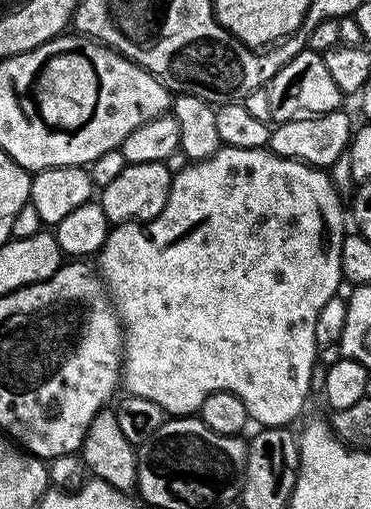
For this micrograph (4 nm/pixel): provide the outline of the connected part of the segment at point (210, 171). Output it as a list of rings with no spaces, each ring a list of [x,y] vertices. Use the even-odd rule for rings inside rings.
[[[223,146],[223,147],[221,147],[221,148],[219,148],[219,150],[218,150],[218,153],[216,153],[216,155],[215,155],[215,156],[213,156],[213,157],[212,157],[212,158],[208,158],[208,159],[207,159],[207,160],[200,160],[200,161],[197,161],[197,162],[190,162],[190,163],[187,163],[187,166],[186,166],[186,168],[185,168],[185,169],[183,169],[183,171],[182,171],[182,172],[178,172],[178,173],[176,173],[176,174],[174,174],[174,175],[173,175],[173,176],[172,176],[172,179],[171,179],[171,182],[170,182],[170,193],[169,193],[169,194],[168,194],[168,202],[167,202],[167,203],[166,203],[166,205],[165,205],[165,206],[164,206],[164,210],[160,210],[160,214],[159,214],[159,215],[158,215],[158,216],[157,216],[157,218],[155,218],[155,220],[151,220],[151,221],[149,221],[149,223],[147,223],[147,224],[146,224],[146,225],[145,225],[145,226],[143,226],[143,225],[142,225],[142,224],[141,224],[141,223],[138,223],[138,222],[135,222],[135,223],[132,223],[132,224],[119,224],[119,225],[117,225],[117,226],[114,226],[114,227],[111,227],[111,229],[110,229],[110,233],[108,233],[108,234],[107,234],[107,235],[106,235],[106,241],[105,241],[105,242],[104,242],[104,246],[103,246],[103,247],[102,247],[102,251],[101,251],[101,252],[99,252],[99,253],[97,253],[97,256],[96,256],[96,261],[97,261],[97,260],[98,260],[98,264],[97,264],[97,263],[96,263],[96,268],[97,268],[97,271],[98,271],[98,272],[99,272],[99,273],[100,273],[100,275],[101,275],[101,278],[102,278],[102,283],[103,283],[103,284],[105,284],[105,286],[106,286],[106,290],[107,290],[107,293],[108,293],[108,295],[109,295],[109,297],[110,297],[110,299],[111,299],[111,301],[112,301],[112,303],[113,303],[113,305],[114,305],[114,311],[115,311],[115,312],[117,312],[117,314],[118,314],[118,319],[119,319],[119,320],[121,320],[121,322],[122,322],[122,326],[123,326],[123,329],[124,329],[124,351],[123,351],[123,354],[122,354],[122,378],[121,378],[121,383],[122,383],[122,384],[123,384],[123,385],[124,385],[124,388],[126,388],[126,389],[125,389],[125,391],[126,391],[126,392],[127,392],[127,393],[129,393],[129,395],[131,395],[131,396],[139,396],[139,397],[140,397],[140,398],[148,398],[148,402],[156,402],[156,406],[160,406],[160,407],[161,407],[161,408],[162,408],[162,410],[163,410],[163,413],[166,413],[166,414],[169,414],[169,415],[170,415],[170,416],[171,416],[171,417],[176,417],[176,416],[188,416],[188,415],[191,415],[191,414],[194,414],[194,413],[197,413],[197,412],[198,412],[198,411],[199,411],[199,409],[201,409],[201,407],[202,407],[202,397],[204,397],[204,396],[207,396],[207,395],[208,395],[208,394],[212,394],[212,393],[213,393],[213,392],[231,392],[231,393],[232,393],[232,394],[236,394],[236,398],[240,398],[240,402],[244,402],[244,406],[245,406],[245,407],[246,407],[246,409],[247,409],[247,410],[248,410],[248,414],[249,414],[249,415],[250,415],[250,420],[251,420],[251,421],[254,421],[254,422],[256,422],[256,420],[259,420],[259,422],[260,422],[260,423],[259,423],[259,425],[262,425],[262,426],[290,426],[290,425],[293,425],[293,423],[292,423],[292,422],[293,422],[293,420],[294,420],[294,419],[296,419],[296,418],[297,418],[297,416],[298,416],[298,415],[300,415],[300,414],[301,414],[301,412],[302,412],[302,407],[304,407],[304,406],[305,406],[305,404],[306,404],[306,399],[308,399],[308,398],[309,398],[309,396],[310,396],[310,380],[309,380],[309,376],[310,376],[310,375],[312,375],[312,374],[313,374],[313,372],[314,372],[314,359],[316,359],[316,358],[317,358],[317,356],[318,356],[318,328],[317,328],[317,324],[318,324],[318,319],[320,319],[320,318],[321,318],[321,316],[322,316],[322,311],[324,311],[324,310],[325,310],[325,308],[326,308],[326,303],[328,303],[328,302],[329,302],[329,300],[330,300],[330,299],[332,299],[332,298],[333,298],[333,296],[334,296],[334,295],[336,295],[336,294],[337,294],[337,292],[338,292],[338,287],[340,287],[340,286],[341,286],[341,287],[343,287],[343,284],[344,284],[344,281],[343,281],[343,278],[342,278],[342,267],[341,267],[341,266],[340,266],[340,250],[341,250],[341,249],[342,249],[342,238],[343,238],[343,236],[345,236],[345,235],[347,235],[347,232],[348,232],[348,228],[346,228],[346,220],[345,220],[345,218],[344,218],[344,217],[342,217],[342,204],[344,204],[344,200],[343,200],[343,197],[341,197],[341,196],[339,196],[339,194],[338,194],[338,191],[336,191],[336,190],[335,190],[335,188],[334,188],[334,184],[333,184],[333,182],[332,182],[332,181],[330,181],[330,178],[329,178],[329,175],[327,175],[327,173],[326,173],[326,172],[325,172],[325,171],[323,171],[323,169],[320,169],[320,168],[311,168],[311,167],[310,167],[310,165],[308,165],[308,164],[302,164],[302,163],[300,163],[300,162],[299,162],[299,160],[286,160],[286,159],[284,159],[284,157],[282,157],[282,156],[275,156],[275,155],[274,155],[274,153],[273,153],[273,152],[271,152],[271,151],[269,151],[269,150],[263,150],[263,149],[261,149],[261,148],[257,148],[257,149],[256,149],[256,150],[244,150],[244,149],[243,149],[243,148],[227,148],[227,147],[225,147],[225,146]]]

